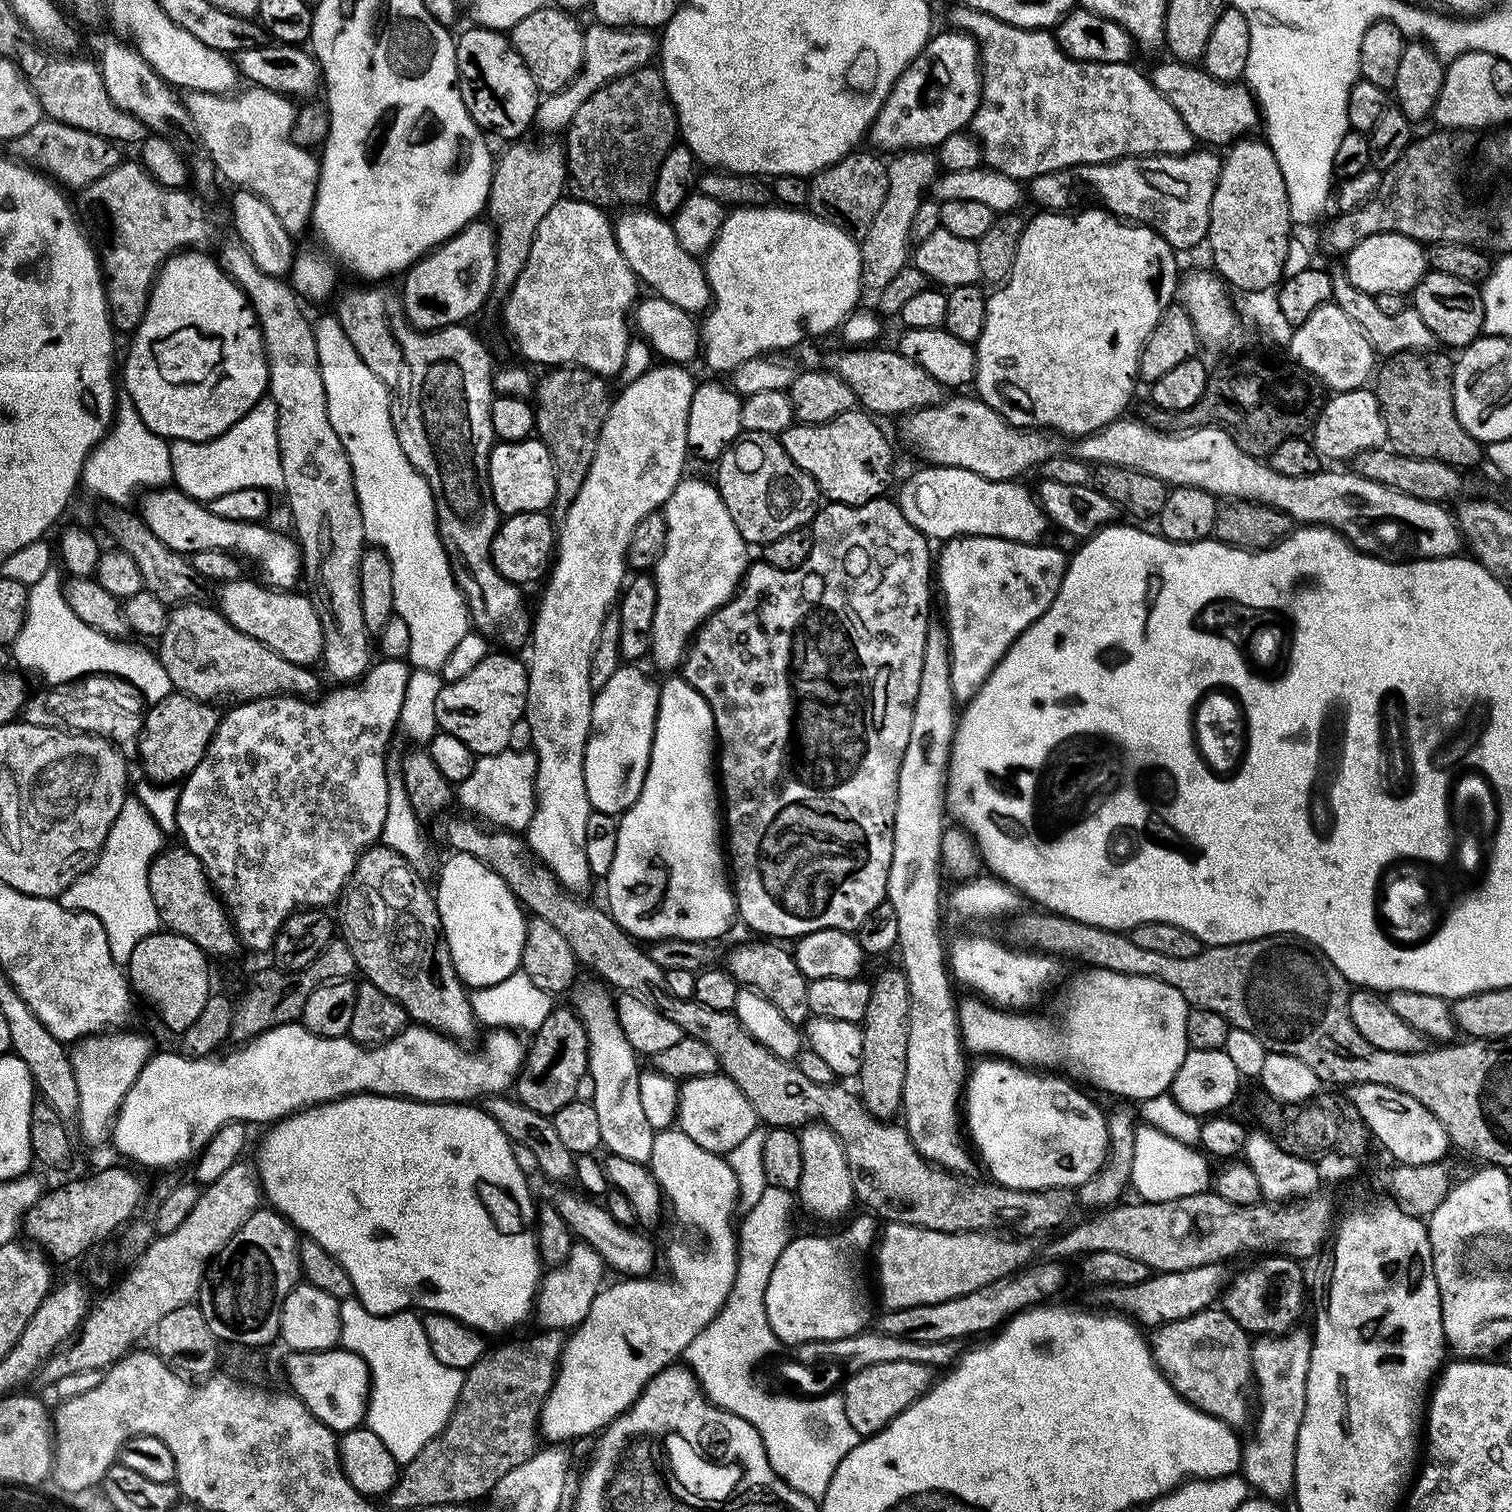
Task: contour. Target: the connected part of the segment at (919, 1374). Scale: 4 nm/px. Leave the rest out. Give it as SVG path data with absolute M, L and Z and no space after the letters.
M878 1362L878 1366L866 1366L866 1370L858 1370L847 1377L842 1387L846 1418L850 1418L850 1426L861 1438L867 1438L881 1432L898 1414L902 1414L920 1396L924 1395L934 1383L933 1369L922 1362Z

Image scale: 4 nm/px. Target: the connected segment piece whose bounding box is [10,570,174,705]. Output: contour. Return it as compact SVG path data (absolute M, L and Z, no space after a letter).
M53 570L42 574L42 578L28 588L28 611L24 613L22 630L10 645L10 656L25 668L25 673L37 672L52 680L48 682L53 685L66 684L93 674L111 674L131 680L149 705L173 695L170 675L166 674L155 655L146 657L144 668L140 668L134 649L112 648L112 644L113 637L86 626L76 617L74 610L70 610L64 597L61 573Z

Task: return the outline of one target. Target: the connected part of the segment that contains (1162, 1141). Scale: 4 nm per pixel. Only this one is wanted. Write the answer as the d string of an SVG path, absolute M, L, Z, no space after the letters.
M1155 1126L1137 1127L1134 1138L1134 1166L1132 1167L1131 1191L1137 1192L1141 1201L1161 1204L1190 1194L1209 1191L1214 1176L1208 1173L1209 1157L1199 1147L1184 1144Z

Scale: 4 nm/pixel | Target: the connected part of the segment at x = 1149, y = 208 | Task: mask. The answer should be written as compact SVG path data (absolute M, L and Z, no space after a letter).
M1193 150L1184 156L1127 156L1109 164L1083 164L1077 168L1063 168L1060 172L1034 177L1030 181L1030 196L1041 204L1041 209L1064 210L1067 209L1068 196L1074 195L1076 188L1085 188L1086 191L1093 192L1113 216L1152 229L1173 250L1192 248L1195 244L1203 245L1208 235L1210 202L1214 198L1214 186L1220 177L1222 163L1219 155L1200 151Z

